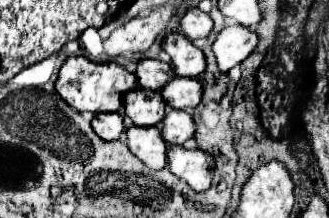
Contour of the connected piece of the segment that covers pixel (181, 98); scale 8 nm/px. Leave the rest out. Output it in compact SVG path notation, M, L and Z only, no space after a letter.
M173 78L161 88L161 96L167 106L175 110L187 110L201 102L203 88L195 78Z

